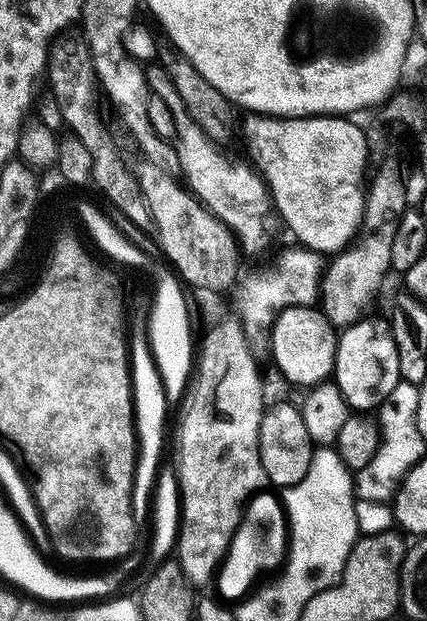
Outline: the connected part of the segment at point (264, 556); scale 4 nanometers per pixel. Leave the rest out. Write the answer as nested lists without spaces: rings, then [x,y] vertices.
[[[269,491],[254,494],[242,512],[241,525],[232,537],[225,558],[218,568],[215,577],[218,596],[225,601],[242,600],[256,586],[255,581],[263,573],[276,572],[284,564],[287,548],[287,514],[280,498],[269,494]]]

